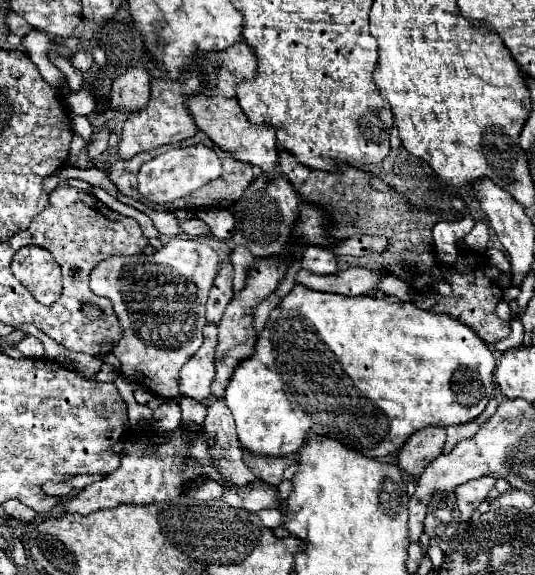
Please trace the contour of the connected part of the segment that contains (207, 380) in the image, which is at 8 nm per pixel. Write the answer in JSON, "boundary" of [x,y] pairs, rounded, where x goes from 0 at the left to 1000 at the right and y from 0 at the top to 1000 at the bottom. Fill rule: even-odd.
{"boundary":[[[389,560],[381,567],[381,598],[336,643],[336,682],[370,699],[393,689],[393,668],[404,650],[404,602],[407,567]]]}

